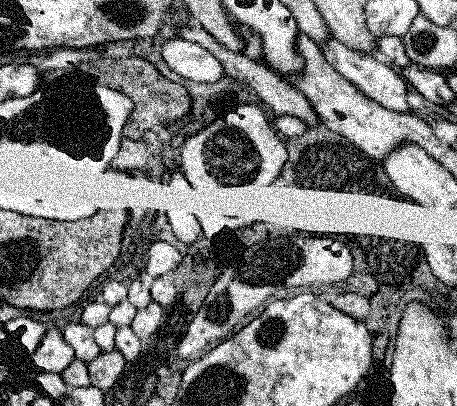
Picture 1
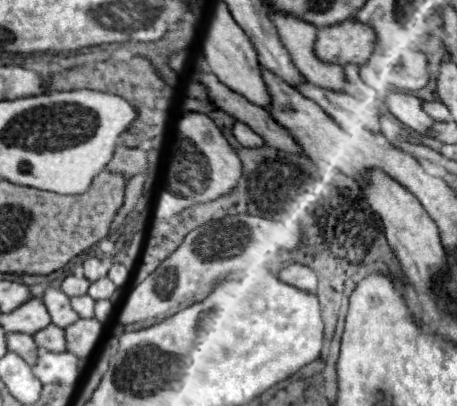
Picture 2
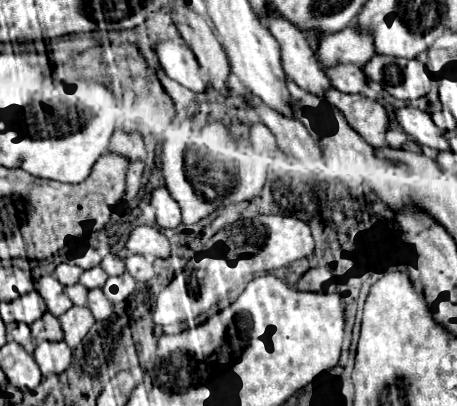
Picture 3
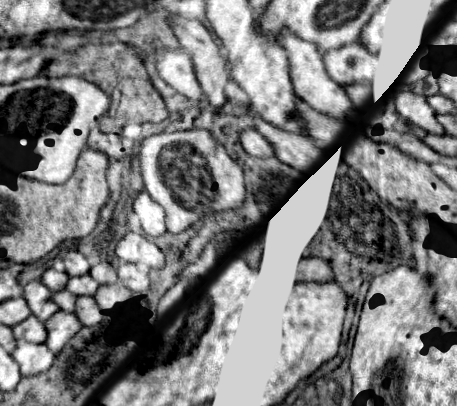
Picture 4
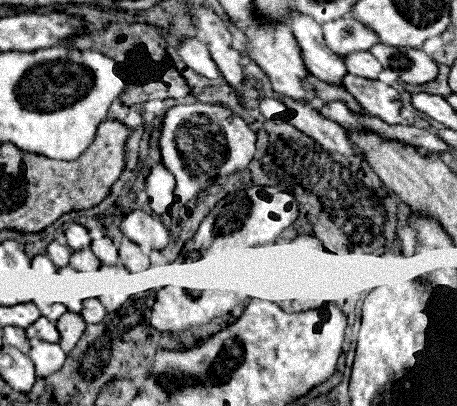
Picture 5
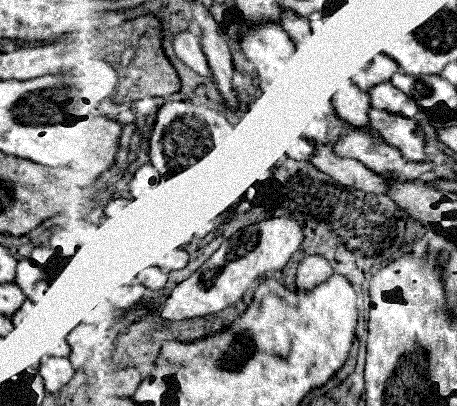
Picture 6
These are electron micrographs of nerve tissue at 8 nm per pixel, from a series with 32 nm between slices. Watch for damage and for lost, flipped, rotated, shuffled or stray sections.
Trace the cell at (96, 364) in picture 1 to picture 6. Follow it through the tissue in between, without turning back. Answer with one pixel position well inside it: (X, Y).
(83, 338)

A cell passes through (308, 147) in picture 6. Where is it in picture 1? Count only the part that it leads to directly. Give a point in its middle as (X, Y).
(291, 127)

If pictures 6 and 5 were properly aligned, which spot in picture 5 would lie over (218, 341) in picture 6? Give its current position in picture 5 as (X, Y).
(210, 354)

